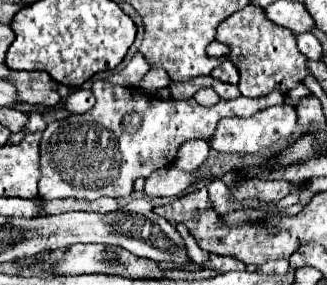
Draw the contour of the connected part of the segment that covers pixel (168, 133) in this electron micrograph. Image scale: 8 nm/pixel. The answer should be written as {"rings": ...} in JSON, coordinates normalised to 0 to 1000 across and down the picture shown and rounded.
{"rings":[[[294,281],[281,295],[294,372],[263,400],[220,400],[202,421],[171,421],[141,442],[122,498],[122,639],[116,674],[128,702],[165,695],[257,695],[294,702],[306,688],[373,695],[404,674],[416,625],[453,625],[459,604],[532,568],[538,526],[557,498],[587,484],[642,491],[667,421],[697,407],[777,407],[783,393],[844,372],[893,365],[924,344],[911,302],[875,337],[850,316],[813,337],[722,351],[673,351],[667,365],[624,379],[593,344],[581,351],[489,351],[477,337],[428,330],[410,309],[361,302],[330,281]]]}

